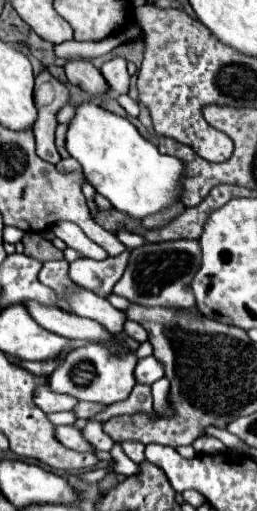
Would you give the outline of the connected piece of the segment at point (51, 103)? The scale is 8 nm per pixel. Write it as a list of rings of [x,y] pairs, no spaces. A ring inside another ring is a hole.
[[[44,70],[36,78],[34,88],[34,104],[38,110],[38,118],[34,124],[34,136],[36,136],[36,154],[50,162],[58,164],[60,154],[54,146],[54,130],[56,130],[56,112],[68,102],[68,88],[58,82],[48,70]]]

